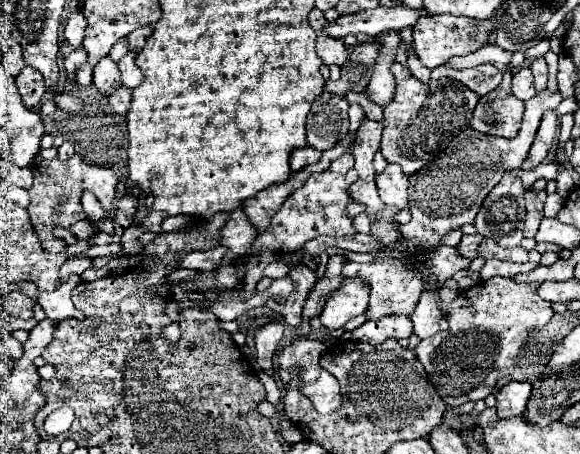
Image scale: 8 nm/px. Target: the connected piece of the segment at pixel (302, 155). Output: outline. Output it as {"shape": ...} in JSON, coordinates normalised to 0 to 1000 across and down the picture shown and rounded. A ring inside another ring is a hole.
{"shape":[[[517,324],[500,341],[500,372],[510,381],[510,377],[517,377],[538,359],[548,359],[552,350],[555,350],[552,333],[541,333],[538,324]]]}

